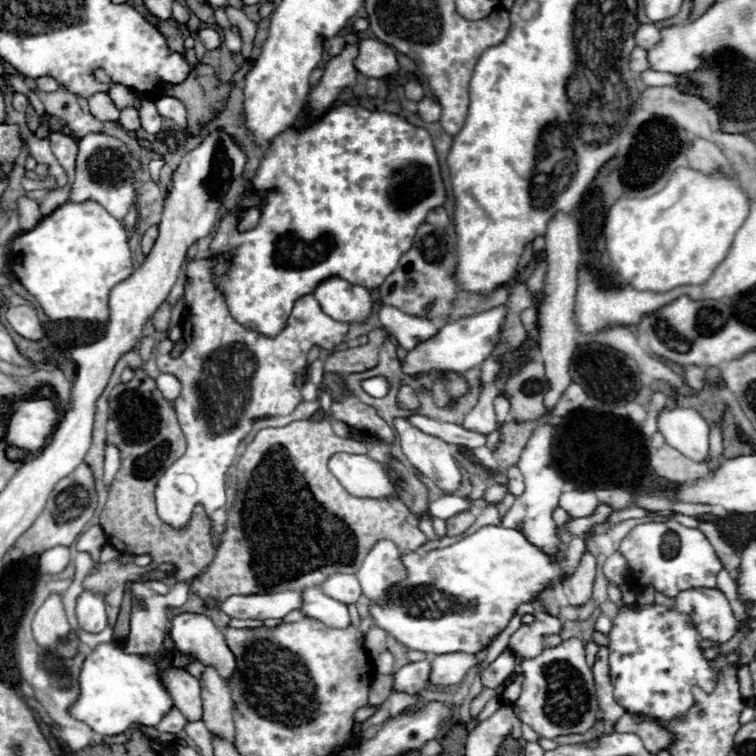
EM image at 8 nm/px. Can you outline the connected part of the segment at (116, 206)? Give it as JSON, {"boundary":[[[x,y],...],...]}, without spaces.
{"boundary":[[[90,133],[78,143],[76,157],[76,179],[70,189],[68,201],[96,201],[112,217],[122,219],[134,199],[134,177],[140,169],[140,161],[132,157],[128,147],[106,133]]]}

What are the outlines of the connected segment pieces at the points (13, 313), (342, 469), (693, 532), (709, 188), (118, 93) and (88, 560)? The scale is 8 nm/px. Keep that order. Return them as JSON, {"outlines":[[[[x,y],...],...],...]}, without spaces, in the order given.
{"outlines":[[[[18,305],[18,307],[8,307],[6,311],[6,319],[10,323],[10,327],[22,335],[24,339],[32,339],[32,341],[40,341],[44,335],[42,323],[36,315],[36,311],[28,305]]],[[[334,453],[328,461],[328,469],[354,497],[384,499],[398,495],[398,487],[390,481],[386,467],[366,455]]],[[[674,519],[636,525],[620,543],[620,553],[632,569],[630,583],[638,589],[652,585],[666,597],[676,597],[680,591],[694,587],[716,587],[716,575],[722,569],[722,563],[704,533],[700,529],[684,527]]],[[[678,169],[668,185],[642,199],[618,199],[606,217],[606,249],[618,277],[640,291],[670,291],[680,285],[698,285],[710,277],[726,257],[736,231],[748,217],[748,195],[722,173],[704,175],[694,169]]],[[[112,85],[110,89],[110,99],[114,101],[114,105],[122,111],[122,109],[128,109],[128,107],[134,107],[136,111],[140,111],[140,99],[132,95],[132,91],[124,85]]],[[[78,553],[74,563],[76,563],[76,577],[74,579],[84,579],[94,569],[94,565],[96,565],[94,559],[88,553]]]]}

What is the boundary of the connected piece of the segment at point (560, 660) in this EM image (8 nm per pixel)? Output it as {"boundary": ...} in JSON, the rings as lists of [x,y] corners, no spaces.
{"boundary":[[[576,637],[564,639],[556,647],[546,647],[538,657],[524,659],[522,673],[526,675],[522,695],[514,703],[518,719],[530,725],[540,737],[554,739],[568,733],[586,733],[598,719],[598,699],[594,691],[592,671],[584,657],[584,643]]]}

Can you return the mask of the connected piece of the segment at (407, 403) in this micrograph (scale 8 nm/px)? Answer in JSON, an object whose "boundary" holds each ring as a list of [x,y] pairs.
{"boundary":[[[404,385],[404,387],[400,389],[400,393],[398,393],[398,403],[400,403],[400,407],[404,407],[404,409],[408,409],[408,411],[418,411],[418,397],[416,397],[414,389],[408,387],[408,385]]]}

